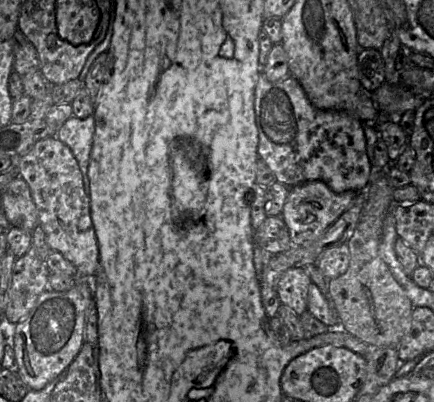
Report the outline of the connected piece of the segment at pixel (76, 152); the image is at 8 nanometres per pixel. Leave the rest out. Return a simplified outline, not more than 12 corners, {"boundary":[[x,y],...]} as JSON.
{"boundary":[[71,116],[56,132],[78,161],[86,194],[95,118]]}

